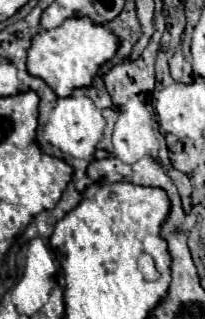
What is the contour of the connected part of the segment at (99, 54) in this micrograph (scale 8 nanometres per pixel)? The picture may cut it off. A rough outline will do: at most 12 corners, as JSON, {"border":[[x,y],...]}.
{"border":[[87,16],[33,36],[31,76],[57,96],[93,86],[119,38]]}

